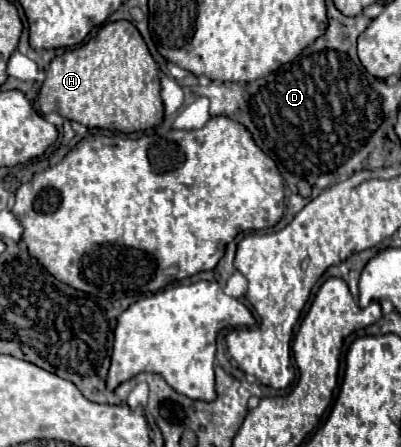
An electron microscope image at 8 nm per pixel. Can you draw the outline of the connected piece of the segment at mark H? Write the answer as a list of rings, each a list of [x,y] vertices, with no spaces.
[[[128,20],[108,22],[86,44],[54,58],[38,94],[44,114],[56,112],[86,128],[118,130],[122,134],[142,132],[162,122],[162,100],[158,66],[146,42]]]

